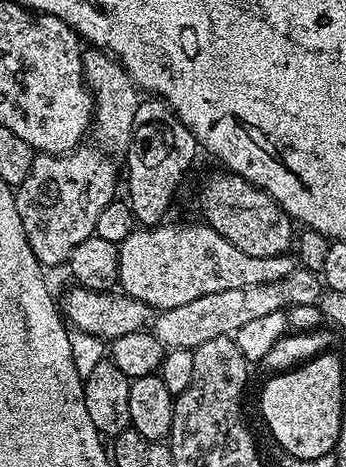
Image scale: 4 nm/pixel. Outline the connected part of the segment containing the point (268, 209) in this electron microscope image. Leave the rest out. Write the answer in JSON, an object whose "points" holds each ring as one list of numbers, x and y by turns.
{"points":[[219,169,203,183,199,191,199,207,203,210,206,226,212,227,225,241,229,241,241,253,254,259,272,259,287,255,297,239,297,227,290,215,269,197,261,187,255,187,240,175]]}

